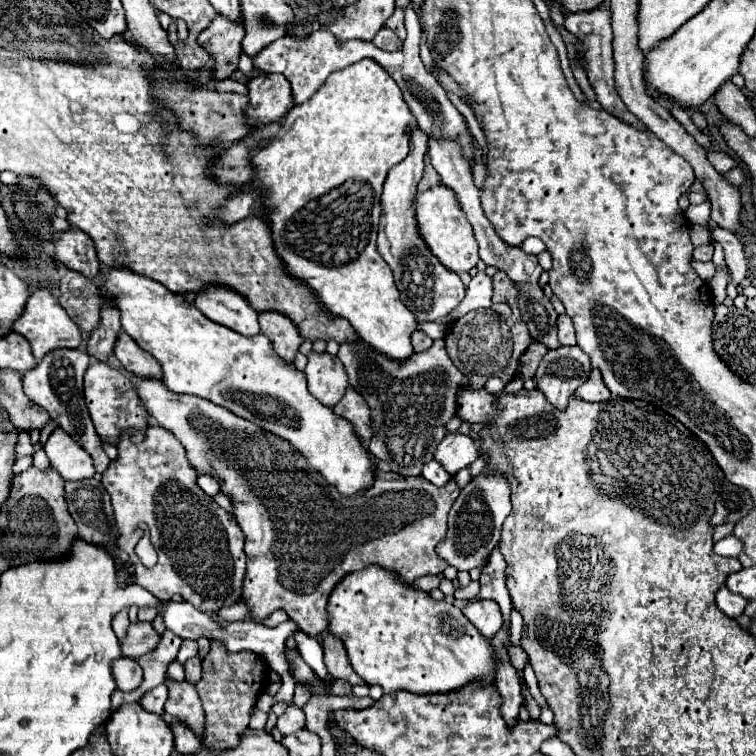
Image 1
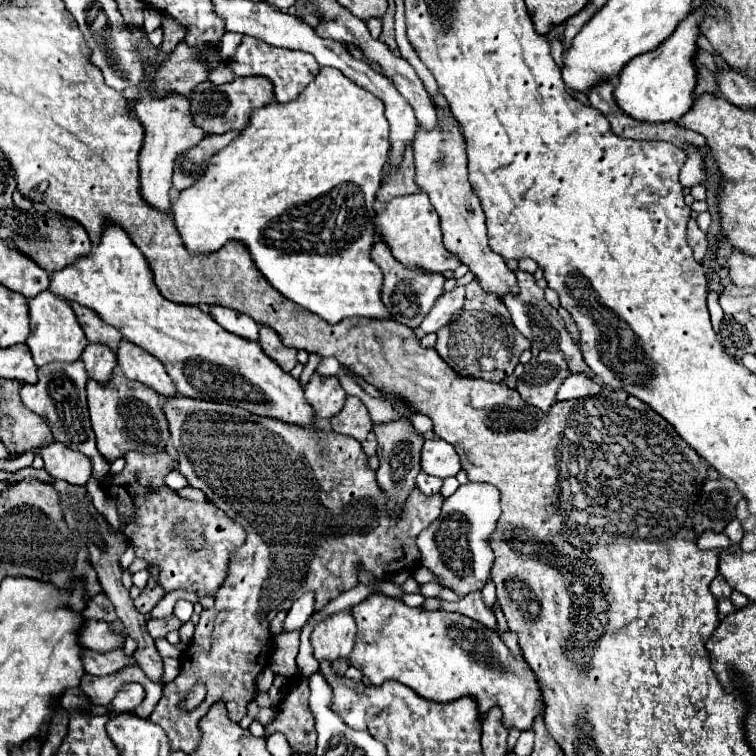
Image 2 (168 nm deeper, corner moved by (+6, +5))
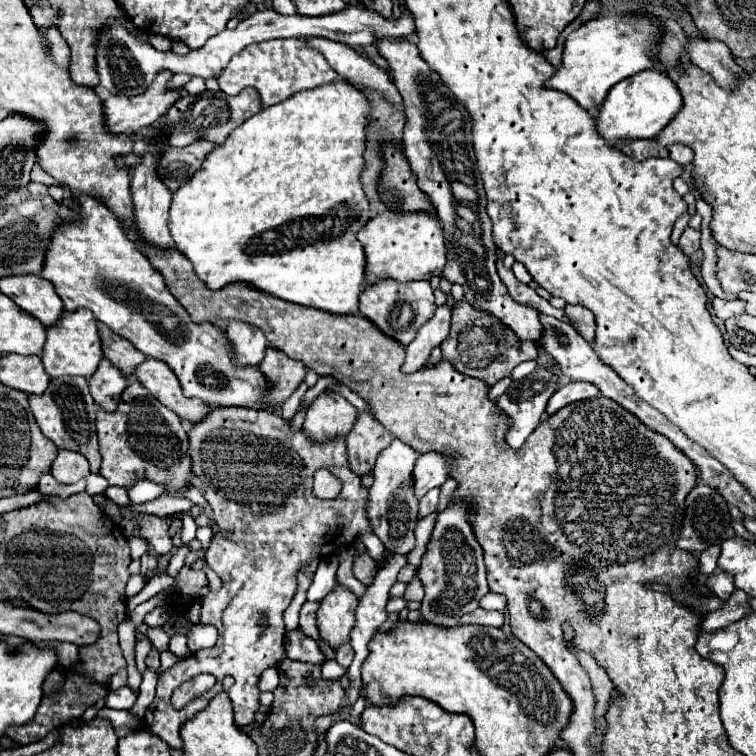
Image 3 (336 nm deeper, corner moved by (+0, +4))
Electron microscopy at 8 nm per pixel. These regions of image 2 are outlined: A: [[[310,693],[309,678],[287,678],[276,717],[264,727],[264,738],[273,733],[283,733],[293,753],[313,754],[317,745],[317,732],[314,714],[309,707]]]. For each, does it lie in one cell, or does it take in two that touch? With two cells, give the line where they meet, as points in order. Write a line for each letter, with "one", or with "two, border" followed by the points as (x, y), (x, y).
A: one

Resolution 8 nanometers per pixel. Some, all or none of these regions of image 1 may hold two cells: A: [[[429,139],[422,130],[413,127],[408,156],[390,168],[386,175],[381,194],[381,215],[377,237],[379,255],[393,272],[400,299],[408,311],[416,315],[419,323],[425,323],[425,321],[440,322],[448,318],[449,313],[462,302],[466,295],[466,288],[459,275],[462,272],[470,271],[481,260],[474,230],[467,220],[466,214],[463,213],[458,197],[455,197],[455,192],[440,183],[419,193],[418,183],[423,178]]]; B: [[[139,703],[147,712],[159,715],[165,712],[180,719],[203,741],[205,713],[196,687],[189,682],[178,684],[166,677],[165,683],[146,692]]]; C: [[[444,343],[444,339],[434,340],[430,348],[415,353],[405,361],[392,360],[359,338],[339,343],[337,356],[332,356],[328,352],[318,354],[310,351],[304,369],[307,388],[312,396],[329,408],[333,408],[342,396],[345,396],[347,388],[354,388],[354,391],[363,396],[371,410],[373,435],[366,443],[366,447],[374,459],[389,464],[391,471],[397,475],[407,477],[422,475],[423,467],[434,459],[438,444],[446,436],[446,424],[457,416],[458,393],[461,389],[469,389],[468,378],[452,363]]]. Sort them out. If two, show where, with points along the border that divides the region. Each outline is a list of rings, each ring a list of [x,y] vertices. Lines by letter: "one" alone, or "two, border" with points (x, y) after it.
A: two, border (418, 192), (415, 197), (414, 211), (421, 238), (444, 265), (459, 274)
B: two, border (165, 682), (168, 688), (168, 697), (163, 705), (163, 711)
C: two, border (337, 356), (348, 378), (349, 386)

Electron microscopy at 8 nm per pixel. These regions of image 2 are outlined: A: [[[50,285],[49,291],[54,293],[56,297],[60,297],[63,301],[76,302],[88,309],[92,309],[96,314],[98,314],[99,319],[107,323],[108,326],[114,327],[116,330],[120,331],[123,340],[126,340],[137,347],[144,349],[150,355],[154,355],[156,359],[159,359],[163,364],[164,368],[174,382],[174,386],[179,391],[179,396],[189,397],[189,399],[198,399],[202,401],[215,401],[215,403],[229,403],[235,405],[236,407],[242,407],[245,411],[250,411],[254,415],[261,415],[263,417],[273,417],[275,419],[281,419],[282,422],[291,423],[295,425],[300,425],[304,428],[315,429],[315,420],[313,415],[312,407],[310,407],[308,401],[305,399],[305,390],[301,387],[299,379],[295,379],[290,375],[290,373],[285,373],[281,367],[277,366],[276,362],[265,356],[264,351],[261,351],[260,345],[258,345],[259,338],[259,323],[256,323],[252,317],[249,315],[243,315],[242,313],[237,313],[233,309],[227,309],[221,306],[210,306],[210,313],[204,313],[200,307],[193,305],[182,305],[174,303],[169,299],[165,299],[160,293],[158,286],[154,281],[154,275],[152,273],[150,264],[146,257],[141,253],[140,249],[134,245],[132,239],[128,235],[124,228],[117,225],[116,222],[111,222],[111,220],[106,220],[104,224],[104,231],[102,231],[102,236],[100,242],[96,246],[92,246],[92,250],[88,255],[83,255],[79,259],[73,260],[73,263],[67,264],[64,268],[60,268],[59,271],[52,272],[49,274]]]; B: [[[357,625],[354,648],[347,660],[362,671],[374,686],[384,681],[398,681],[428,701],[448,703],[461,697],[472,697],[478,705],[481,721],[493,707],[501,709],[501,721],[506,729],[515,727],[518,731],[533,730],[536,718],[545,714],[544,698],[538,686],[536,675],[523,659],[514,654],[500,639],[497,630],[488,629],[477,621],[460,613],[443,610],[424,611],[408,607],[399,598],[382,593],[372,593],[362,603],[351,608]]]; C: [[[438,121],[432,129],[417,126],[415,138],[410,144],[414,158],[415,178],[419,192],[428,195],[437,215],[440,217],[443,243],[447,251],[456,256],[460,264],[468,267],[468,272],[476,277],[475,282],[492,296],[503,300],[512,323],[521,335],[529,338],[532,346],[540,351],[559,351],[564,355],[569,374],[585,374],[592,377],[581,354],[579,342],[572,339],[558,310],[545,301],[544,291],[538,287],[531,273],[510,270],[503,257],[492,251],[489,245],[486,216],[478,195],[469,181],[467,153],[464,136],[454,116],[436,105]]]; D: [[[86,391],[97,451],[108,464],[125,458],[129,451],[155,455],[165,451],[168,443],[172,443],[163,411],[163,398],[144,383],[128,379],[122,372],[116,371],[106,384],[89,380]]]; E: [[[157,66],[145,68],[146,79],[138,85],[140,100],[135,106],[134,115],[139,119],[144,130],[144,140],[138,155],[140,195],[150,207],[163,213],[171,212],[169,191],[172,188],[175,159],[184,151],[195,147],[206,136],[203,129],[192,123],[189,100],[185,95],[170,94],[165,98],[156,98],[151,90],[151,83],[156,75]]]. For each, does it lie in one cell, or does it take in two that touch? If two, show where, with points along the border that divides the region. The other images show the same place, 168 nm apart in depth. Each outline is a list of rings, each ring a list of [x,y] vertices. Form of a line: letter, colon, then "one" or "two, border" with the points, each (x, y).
A: two, border (209, 313), (225, 330), (241, 338), (256, 342)
B: one
C: two, border (514, 271), (518, 290), (515, 293), (506, 294), (503, 299)
D: one
E: one

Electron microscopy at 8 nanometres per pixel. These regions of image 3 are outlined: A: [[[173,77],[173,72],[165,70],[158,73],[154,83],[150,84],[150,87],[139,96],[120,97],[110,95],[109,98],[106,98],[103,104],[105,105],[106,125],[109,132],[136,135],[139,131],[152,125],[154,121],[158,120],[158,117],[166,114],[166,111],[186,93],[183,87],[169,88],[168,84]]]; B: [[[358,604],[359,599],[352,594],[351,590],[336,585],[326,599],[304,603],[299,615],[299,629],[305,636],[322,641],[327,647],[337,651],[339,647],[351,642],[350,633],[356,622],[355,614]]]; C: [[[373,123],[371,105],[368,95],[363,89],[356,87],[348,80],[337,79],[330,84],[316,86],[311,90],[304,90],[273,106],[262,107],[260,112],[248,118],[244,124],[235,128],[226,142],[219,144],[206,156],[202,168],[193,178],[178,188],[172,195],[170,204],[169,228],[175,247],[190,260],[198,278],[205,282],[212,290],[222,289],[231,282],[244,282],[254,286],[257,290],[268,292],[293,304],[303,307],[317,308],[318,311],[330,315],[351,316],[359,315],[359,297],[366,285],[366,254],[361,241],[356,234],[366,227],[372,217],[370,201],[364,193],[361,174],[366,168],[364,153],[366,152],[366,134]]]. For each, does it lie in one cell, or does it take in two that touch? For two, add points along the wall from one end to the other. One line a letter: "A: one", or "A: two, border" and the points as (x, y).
A: one
B: two, border (321, 601), (319, 608), (315, 612), (318, 639)
C: one

